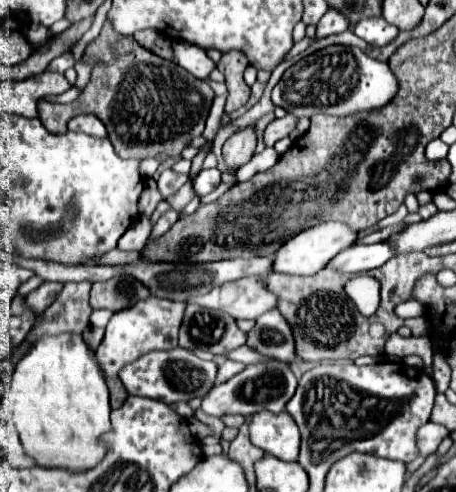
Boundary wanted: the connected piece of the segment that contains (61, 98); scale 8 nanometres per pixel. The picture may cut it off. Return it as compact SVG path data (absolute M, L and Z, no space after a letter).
M71 87L68 91L64 92L61 95L50 95L43 97L44 100L52 103L69 103L77 99L77 96L82 92L82 90L77 89L76 87Z

